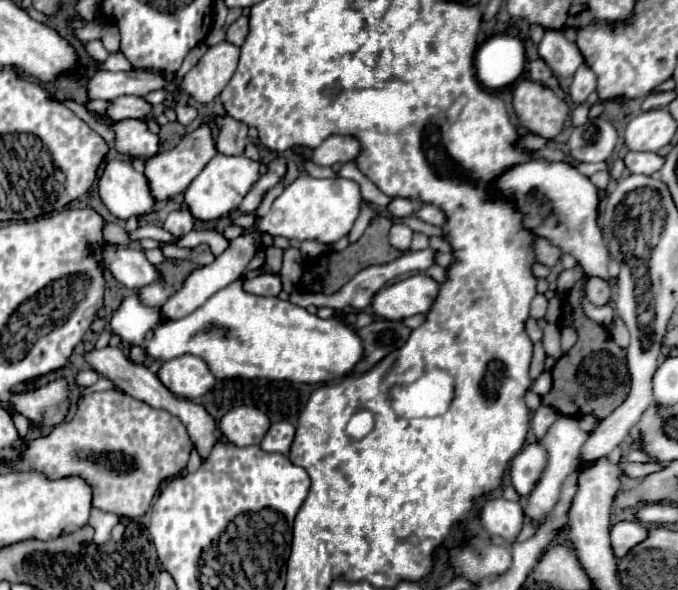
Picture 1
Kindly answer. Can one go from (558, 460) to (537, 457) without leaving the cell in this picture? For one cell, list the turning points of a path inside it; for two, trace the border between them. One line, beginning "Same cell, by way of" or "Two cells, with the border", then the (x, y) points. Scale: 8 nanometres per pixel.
Two cells, with the border (525, 499), (531, 495), (535, 486), (539, 483), (548, 462), (547, 449), (539, 440)

